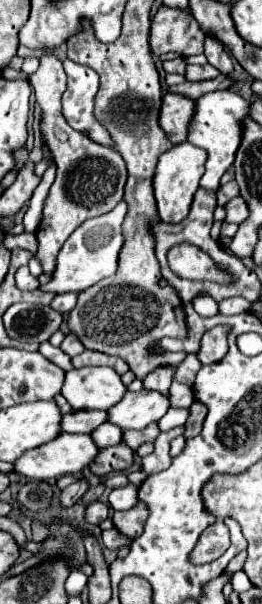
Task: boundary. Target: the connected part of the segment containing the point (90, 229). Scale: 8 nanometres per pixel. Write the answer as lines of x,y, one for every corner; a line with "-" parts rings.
121,201
113,211
95,217
91,221
85,221
71,237
65,241
63,249
57,257
57,269
51,275
51,281
47,285
41,285
43,291
55,291
55,293
81,293
89,289
91,285
99,283
105,277
111,277
117,269
117,257
119,249
123,245
121,237
121,223
127,215
127,203

